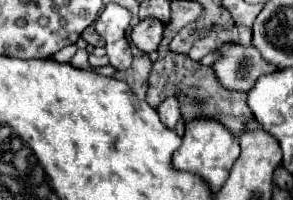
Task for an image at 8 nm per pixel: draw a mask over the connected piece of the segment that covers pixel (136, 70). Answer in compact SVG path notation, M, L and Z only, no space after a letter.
M134 48L134 54L132 54L132 66L128 70L122 70L122 72L116 72L114 78L116 80L122 80L126 82L132 92L142 100L146 96L146 88L148 88L148 76L150 76L150 68L152 68L152 62L148 58L146 52L140 52Z

